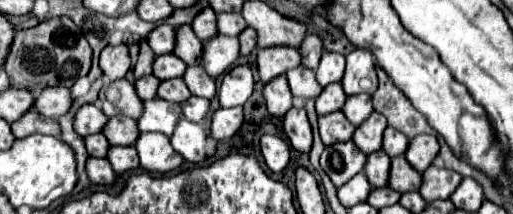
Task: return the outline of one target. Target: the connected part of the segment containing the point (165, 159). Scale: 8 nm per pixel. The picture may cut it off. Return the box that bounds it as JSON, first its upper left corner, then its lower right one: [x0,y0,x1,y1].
[134,132,184,174]

